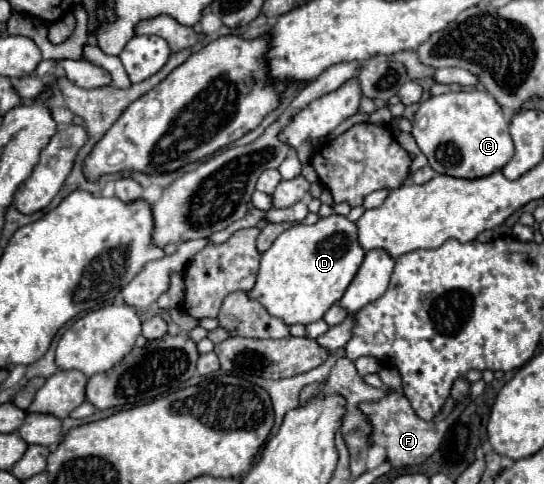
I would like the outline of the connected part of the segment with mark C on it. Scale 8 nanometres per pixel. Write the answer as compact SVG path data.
M456 91L430 97L420 103L414 115L412 135L420 151L428 157L428 165L442 175L476 179L502 169L514 153L508 133L506 111L486 91Z

